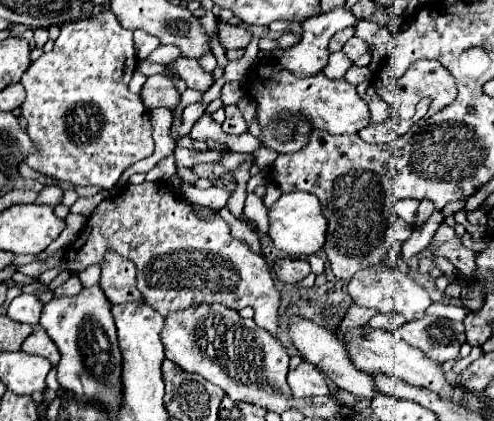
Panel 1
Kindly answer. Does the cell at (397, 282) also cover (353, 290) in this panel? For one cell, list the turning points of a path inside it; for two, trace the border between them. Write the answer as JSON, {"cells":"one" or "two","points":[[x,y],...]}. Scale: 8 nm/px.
{"cells":"one","points":[[375,290]]}

